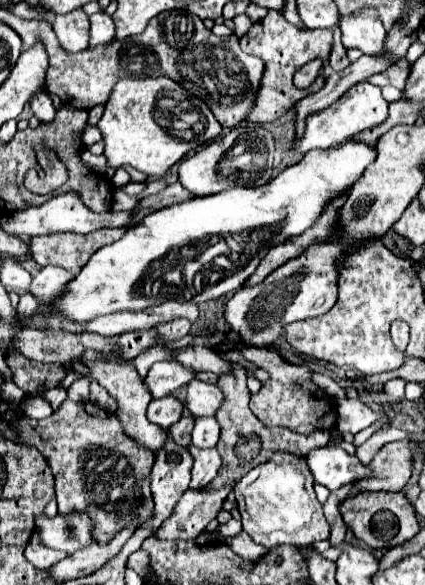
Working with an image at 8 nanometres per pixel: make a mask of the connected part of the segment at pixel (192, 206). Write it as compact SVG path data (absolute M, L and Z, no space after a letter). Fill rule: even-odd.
M347 142L343 146L329 150L311 150L303 156L299 164L289 166L277 178L259 188L227 188L225 192L217 192L203 198L191 198L181 204L155 210L149 216L145 216L137 226L127 228L127 232L117 242L99 248L99 252L91 256L91 260L85 264L79 276L69 284L69 292L61 300L53 302L53 306L59 308L61 316L67 316L77 322L89 322L97 316L111 314L117 310L143 310L147 306L163 304L167 300L199 304L205 300L217 300L219 296L225 296L229 292L237 292L245 284L245 280L255 272L257 264L263 260L271 246L291 236L303 234L321 216L325 204L333 198L343 196L359 180L363 168L367 168L373 160L375 148L369 148L363 142ZM193 244L201 244L199 258L211 260L187 260L187 254L183 260L177 260L175 264L167 260L171 250L181 252ZM183 264L191 266L185 270L181 268Z

